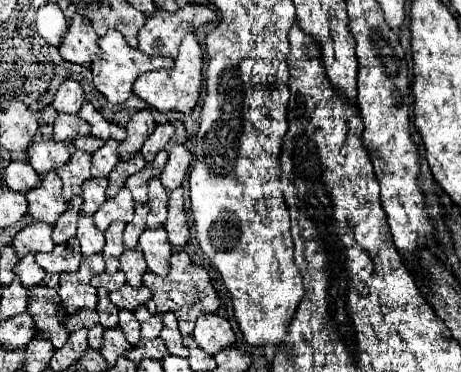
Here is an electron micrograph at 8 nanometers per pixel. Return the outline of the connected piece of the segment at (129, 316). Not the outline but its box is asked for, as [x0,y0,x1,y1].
[120,311,140,345]

